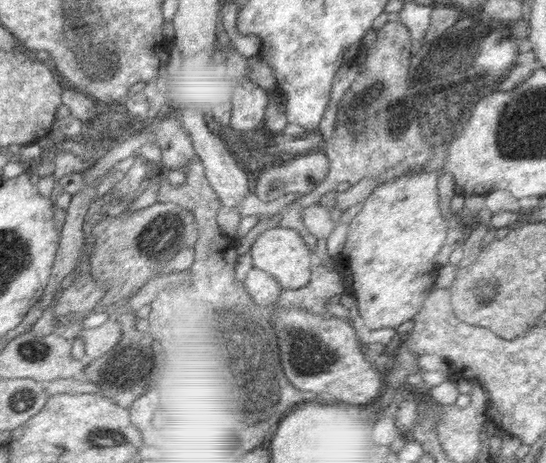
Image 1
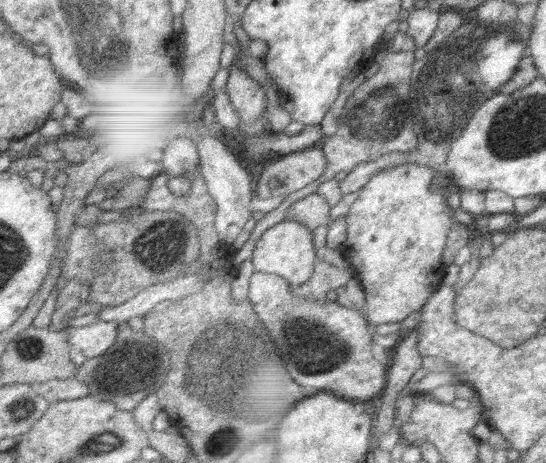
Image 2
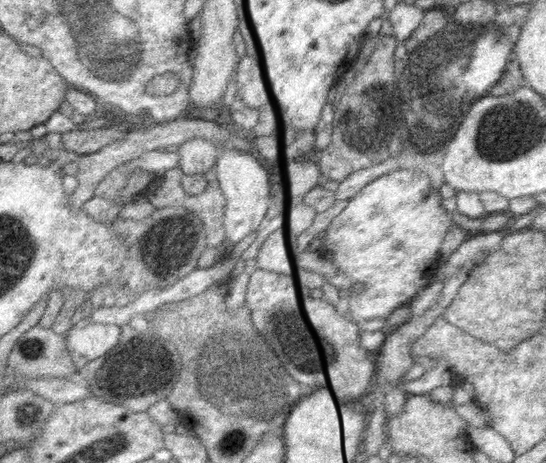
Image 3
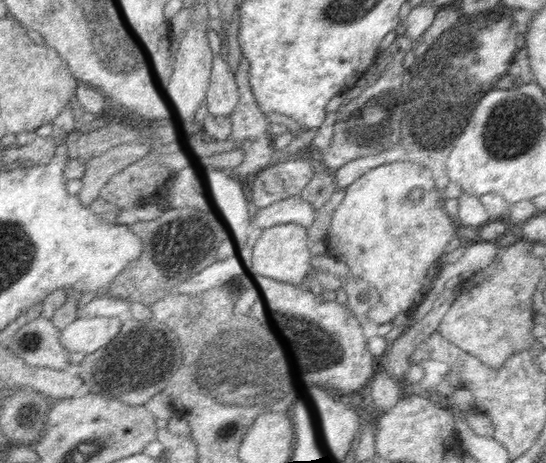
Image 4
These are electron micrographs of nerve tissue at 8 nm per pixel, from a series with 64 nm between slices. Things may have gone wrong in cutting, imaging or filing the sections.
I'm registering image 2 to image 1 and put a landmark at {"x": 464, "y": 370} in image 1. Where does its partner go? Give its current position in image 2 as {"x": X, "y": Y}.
{"x": 462, "y": 374}

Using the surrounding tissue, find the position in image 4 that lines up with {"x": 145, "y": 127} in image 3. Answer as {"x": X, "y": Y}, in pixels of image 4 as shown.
{"x": 153, "y": 123}

